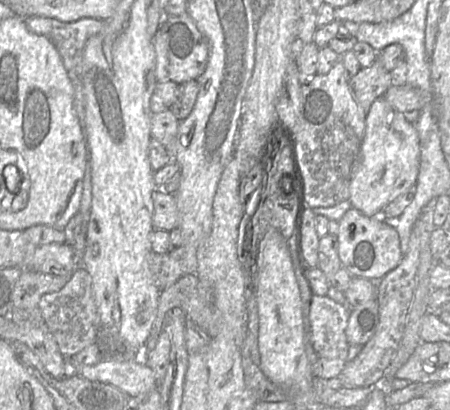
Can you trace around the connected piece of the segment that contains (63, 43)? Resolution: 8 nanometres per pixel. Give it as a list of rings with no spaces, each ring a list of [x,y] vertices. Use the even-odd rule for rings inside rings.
[[[31,16],[25,18],[25,21],[30,31],[47,37],[53,43],[68,74],[73,69],[75,72],[78,71],[86,42],[99,33],[104,24],[104,20],[97,18],[81,18],[72,22],[63,22],[54,18]]]

